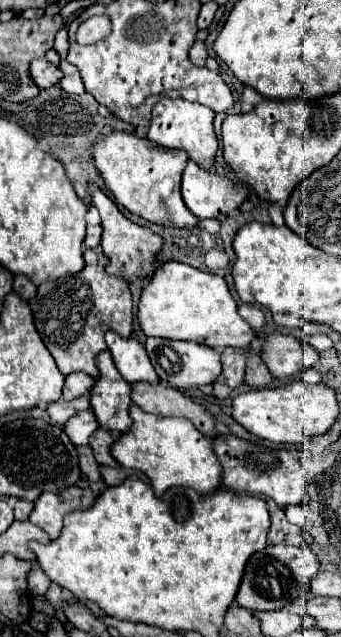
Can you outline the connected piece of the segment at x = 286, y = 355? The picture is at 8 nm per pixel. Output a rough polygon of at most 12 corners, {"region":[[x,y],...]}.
{"region":[[273,331],[261,341],[261,359],[273,377],[305,369],[301,341]]}

